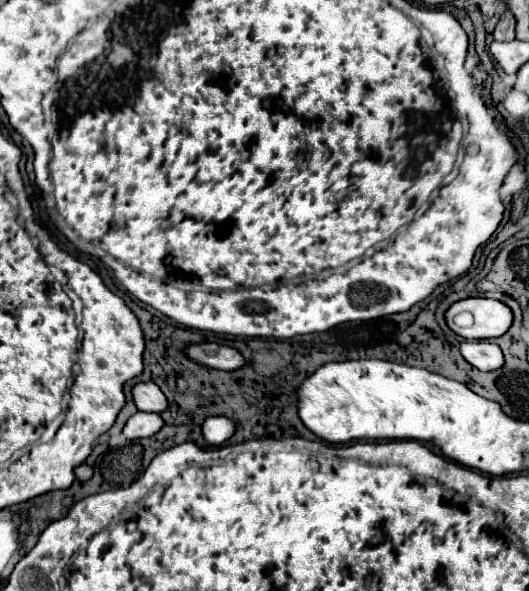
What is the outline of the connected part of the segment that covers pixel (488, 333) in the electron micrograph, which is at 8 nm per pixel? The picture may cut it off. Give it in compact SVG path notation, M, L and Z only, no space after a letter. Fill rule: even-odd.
M461 299L447 309L445 321L451 331L455 331L457 335L461 335L467 341L493 339L493 337L503 335L511 327L513 313L505 303L495 301L495 299ZM463 311L469 311L473 315L475 321L471 327L455 325L455 321L453 321L455 315L459 315Z

